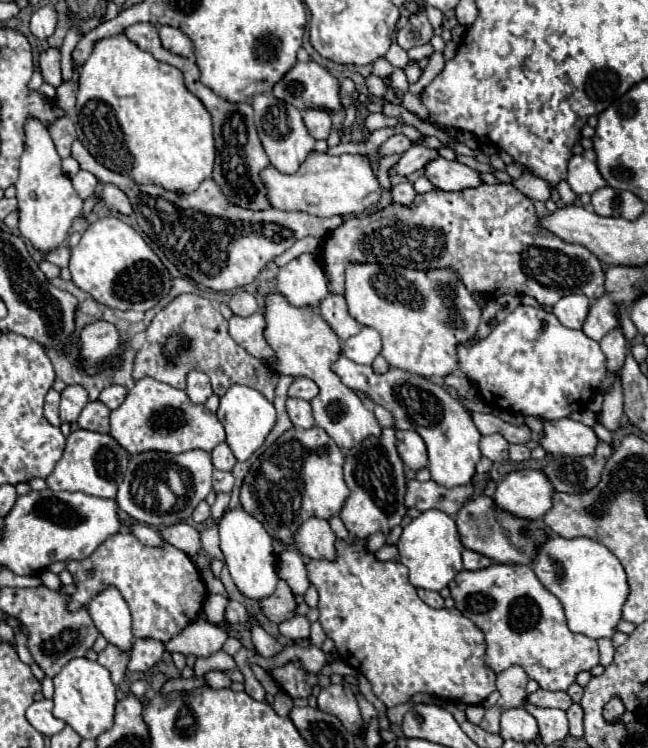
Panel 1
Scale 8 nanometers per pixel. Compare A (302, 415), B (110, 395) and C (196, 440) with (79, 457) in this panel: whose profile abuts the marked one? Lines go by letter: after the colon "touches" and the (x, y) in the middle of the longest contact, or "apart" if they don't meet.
A: apart
B: apart
C: touches (119, 443)

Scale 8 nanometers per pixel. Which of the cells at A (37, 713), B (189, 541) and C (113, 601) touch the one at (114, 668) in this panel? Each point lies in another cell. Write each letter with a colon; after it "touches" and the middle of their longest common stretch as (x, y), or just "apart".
A: apart
B: apart
C: touches (118, 648)

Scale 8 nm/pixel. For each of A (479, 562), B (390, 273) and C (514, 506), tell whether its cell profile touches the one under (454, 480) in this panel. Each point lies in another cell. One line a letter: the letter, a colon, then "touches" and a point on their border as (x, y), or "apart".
A: apart
B: touches (410, 372)
C: apart

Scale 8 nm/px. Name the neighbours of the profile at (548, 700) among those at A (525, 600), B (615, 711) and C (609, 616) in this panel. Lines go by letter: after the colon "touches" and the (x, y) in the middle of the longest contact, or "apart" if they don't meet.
A: touches (552, 690)
B: apart
C: apart

